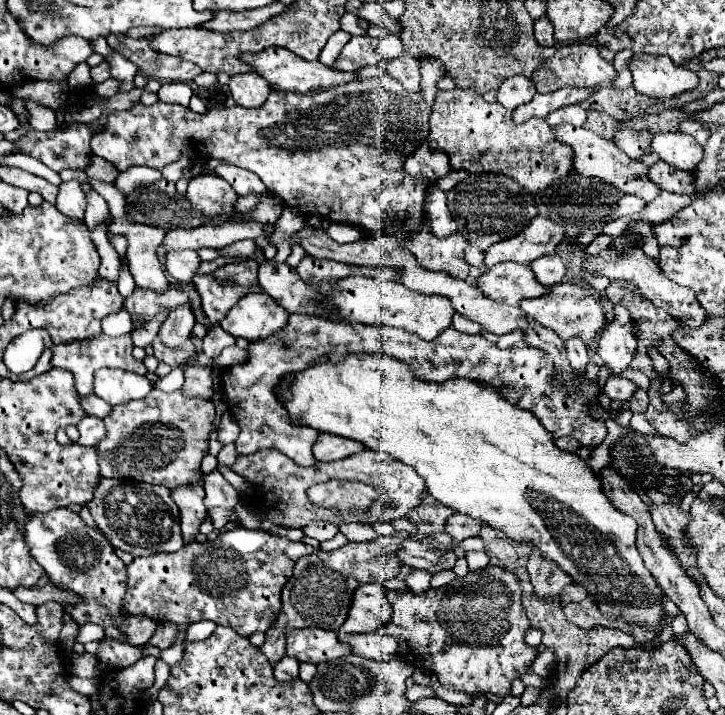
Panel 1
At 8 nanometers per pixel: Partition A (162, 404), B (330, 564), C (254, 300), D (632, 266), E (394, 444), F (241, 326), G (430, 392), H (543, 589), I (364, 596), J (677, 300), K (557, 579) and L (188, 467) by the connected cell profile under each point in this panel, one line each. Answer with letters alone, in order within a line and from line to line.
A L
B
C F
D J
E G
H K
I

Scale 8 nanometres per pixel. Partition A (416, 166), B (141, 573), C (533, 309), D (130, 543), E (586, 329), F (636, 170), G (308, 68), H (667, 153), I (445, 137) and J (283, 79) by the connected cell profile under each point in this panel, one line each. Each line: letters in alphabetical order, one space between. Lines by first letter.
A
B
C E
D
F
G J
H
I

